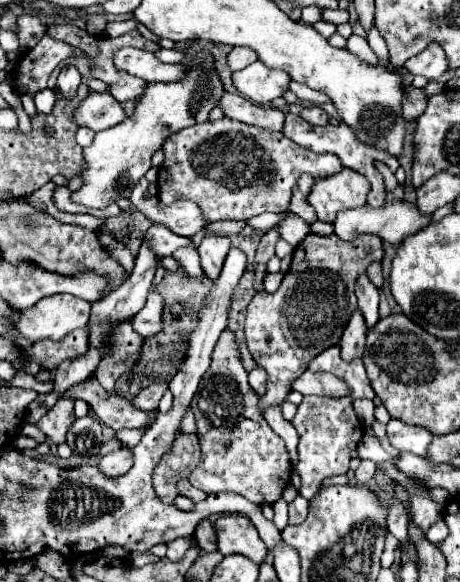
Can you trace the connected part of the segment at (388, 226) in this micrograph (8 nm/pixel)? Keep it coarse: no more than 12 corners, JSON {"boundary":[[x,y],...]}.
{"boundary":[[394,200],[340,210],[334,234],[400,244],[428,226],[416,204]]}

